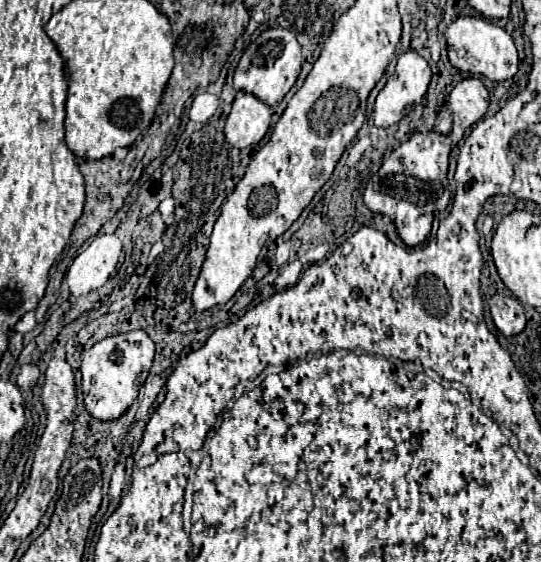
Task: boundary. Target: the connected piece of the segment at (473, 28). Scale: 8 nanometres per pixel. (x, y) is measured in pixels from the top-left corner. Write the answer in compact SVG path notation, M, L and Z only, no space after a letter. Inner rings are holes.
M461 16L457 18L445 32L445 40L449 46L449 60L451 64L469 74L483 74L485 78L493 82L503 82L515 76L519 58L517 58L517 48L513 38L499 26L487 22L485 18L477 16Z

